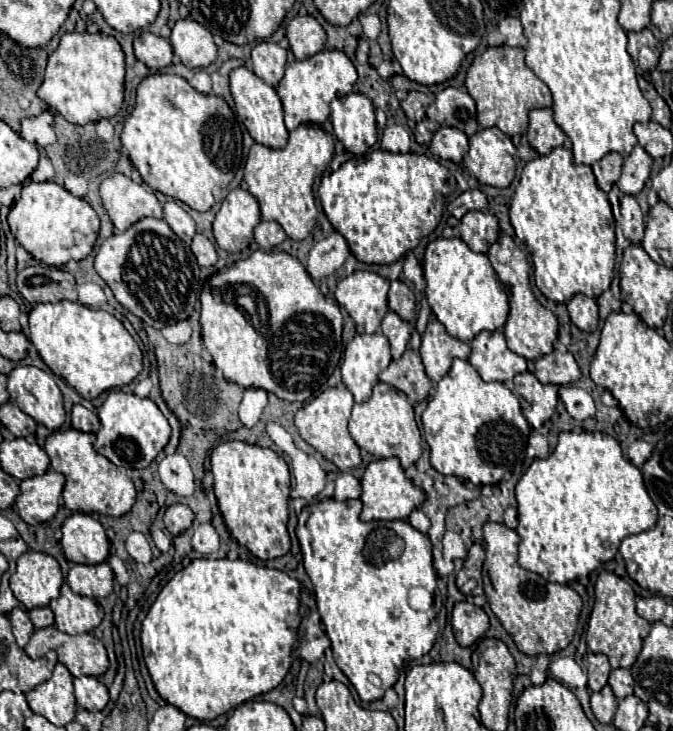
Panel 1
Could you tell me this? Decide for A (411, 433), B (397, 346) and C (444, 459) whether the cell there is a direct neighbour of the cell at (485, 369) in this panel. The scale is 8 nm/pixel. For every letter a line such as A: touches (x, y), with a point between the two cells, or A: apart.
A: apart
B: apart
C: touches (482, 377)

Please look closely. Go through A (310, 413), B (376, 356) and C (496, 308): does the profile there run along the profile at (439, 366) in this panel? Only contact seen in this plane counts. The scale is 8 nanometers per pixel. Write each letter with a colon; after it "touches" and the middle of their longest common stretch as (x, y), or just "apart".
A: apart
B: apart
C: touches (448, 332)

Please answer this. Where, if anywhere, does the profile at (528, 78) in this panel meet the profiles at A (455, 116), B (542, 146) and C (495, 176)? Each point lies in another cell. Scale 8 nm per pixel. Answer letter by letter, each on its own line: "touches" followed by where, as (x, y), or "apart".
A: touches (475, 105)
B: touches (528, 117)
C: touches (498, 129)

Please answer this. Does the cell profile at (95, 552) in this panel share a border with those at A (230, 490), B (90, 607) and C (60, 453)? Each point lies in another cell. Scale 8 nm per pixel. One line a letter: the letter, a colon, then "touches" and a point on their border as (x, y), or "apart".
A: apart
B: apart
C: touches (84, 513)

